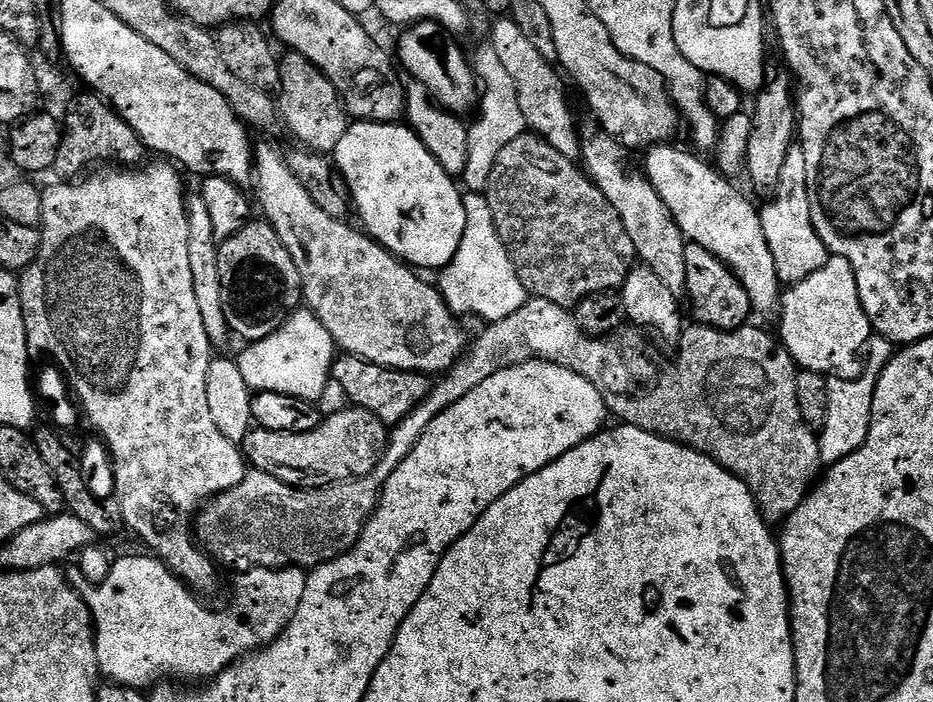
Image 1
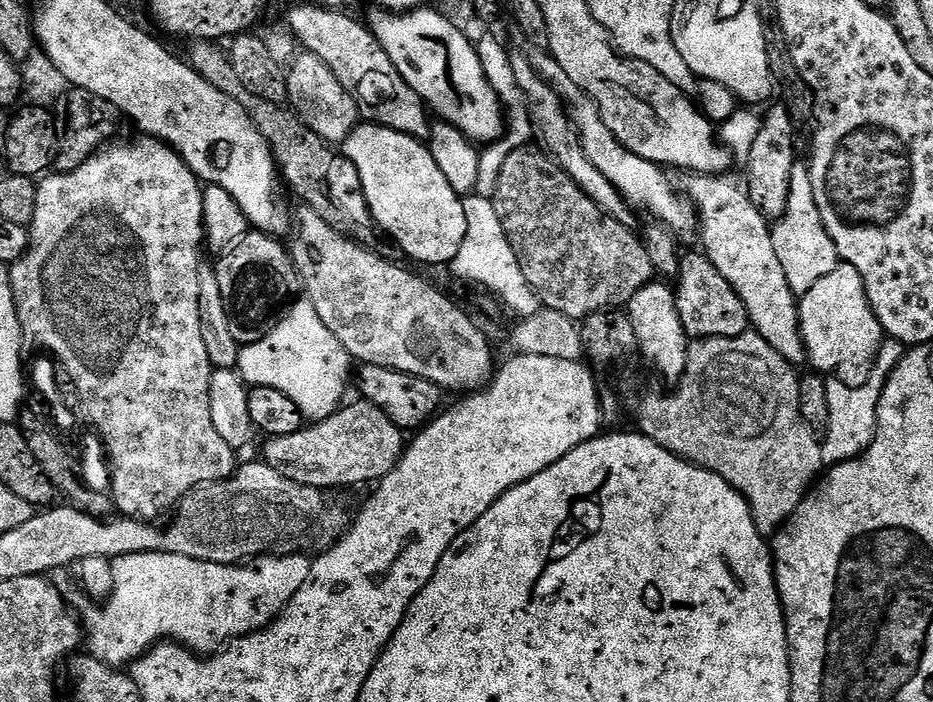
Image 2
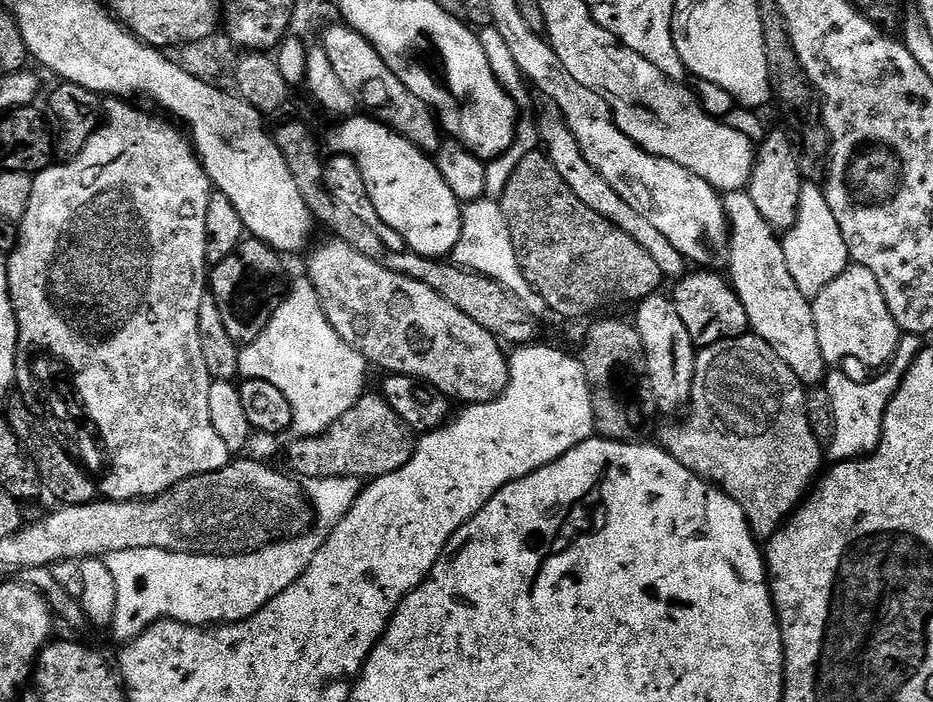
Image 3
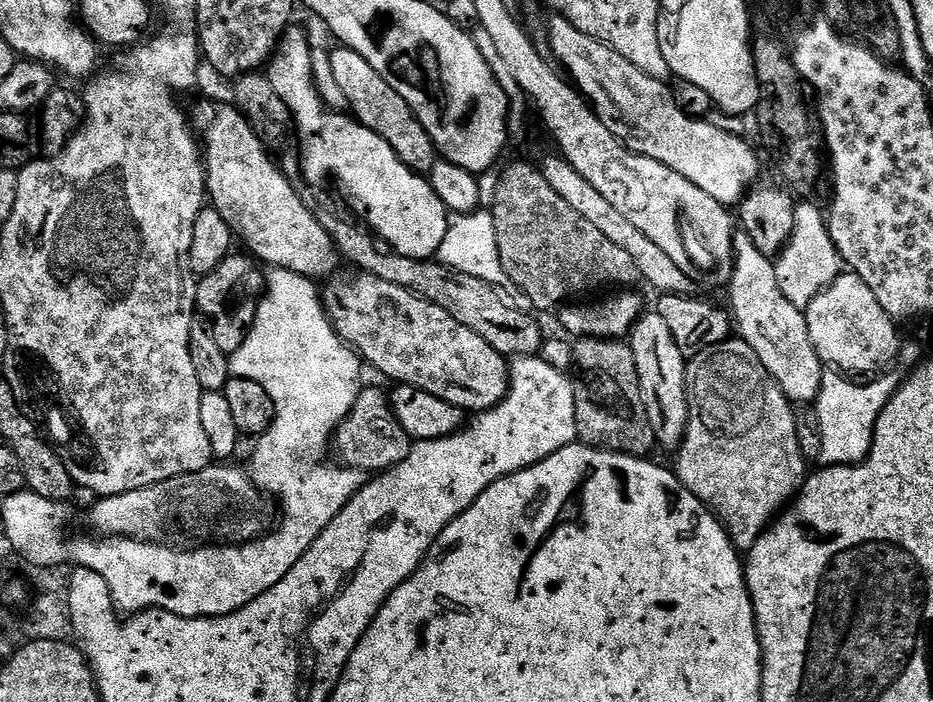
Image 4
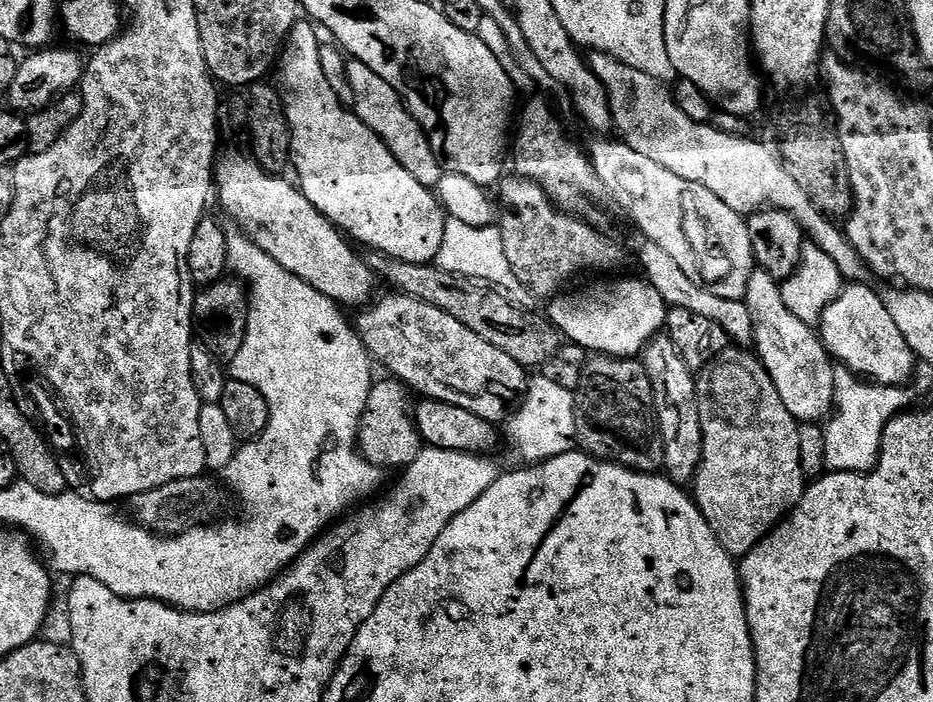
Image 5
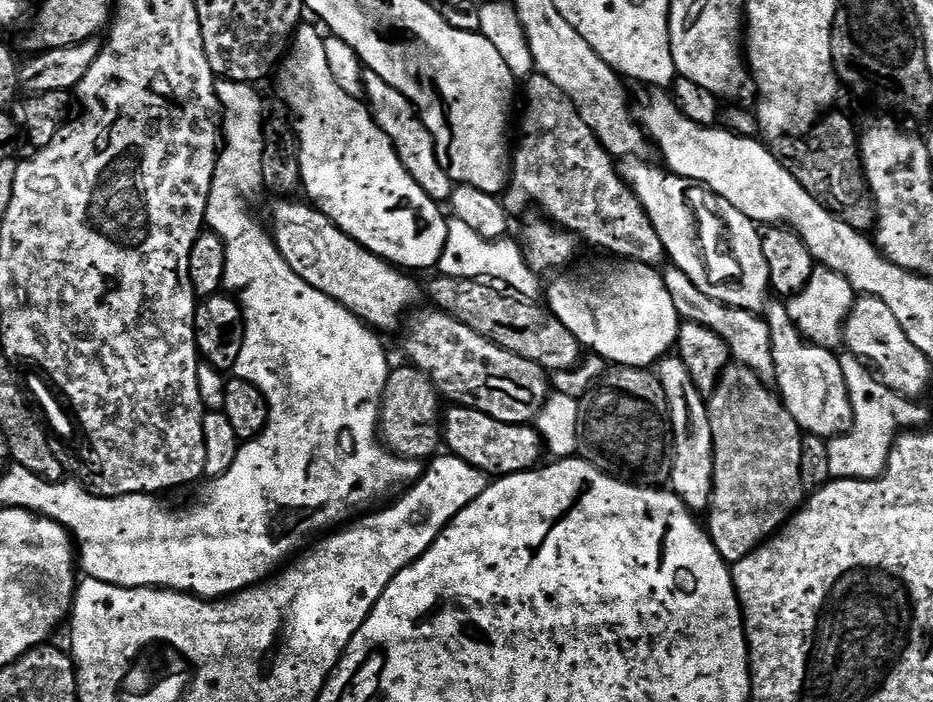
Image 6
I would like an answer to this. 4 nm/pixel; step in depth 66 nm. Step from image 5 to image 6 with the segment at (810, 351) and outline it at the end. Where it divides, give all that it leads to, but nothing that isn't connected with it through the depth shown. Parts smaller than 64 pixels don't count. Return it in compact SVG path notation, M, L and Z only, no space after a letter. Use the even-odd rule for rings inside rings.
M769 303L766 319L770 328L772 357L776 367L774 384L786 410L790 410L794 422L798 422L801 433L808 435L809 432L812 436L831 438L850 431L852 407L850 394L846 390L846 378L842 374L840 356L835 351L819 348L817 344L805 340L804 335L794 326L783 303Z

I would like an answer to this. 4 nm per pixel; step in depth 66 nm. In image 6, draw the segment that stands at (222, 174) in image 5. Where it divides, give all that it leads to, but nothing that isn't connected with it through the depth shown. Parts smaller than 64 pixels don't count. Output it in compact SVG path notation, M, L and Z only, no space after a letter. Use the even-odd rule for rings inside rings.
M280 198L272 208L272 224L270 231L276 241L282 258L314 290L328 296L332 304L341 304L345 313L357 316L365 324L373 329L390 328L397 324L398 316L407 310L419 296L422 296L422 288L411 280L411 275L405 274L397 265L381 260L372 252L366 251L354 238L350 238L340 227L326 214L322 214L319 208L311 203L295 204L292 198Z

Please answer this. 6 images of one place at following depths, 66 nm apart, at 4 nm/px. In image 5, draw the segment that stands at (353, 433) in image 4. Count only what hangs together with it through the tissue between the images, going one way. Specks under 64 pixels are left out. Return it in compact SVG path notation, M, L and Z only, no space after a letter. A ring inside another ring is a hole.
M377 379L372 385L372 393L368 395L364 417L360 420L358 447L364 457L382 470L387 468L403 469L418 458L422 447L420 430L414 419L413 401L408 401L410 389L407 384L395 379Z

